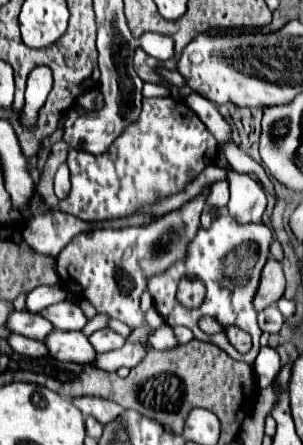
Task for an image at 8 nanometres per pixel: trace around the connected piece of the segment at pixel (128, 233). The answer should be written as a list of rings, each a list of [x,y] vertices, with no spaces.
[[[204,188],[194,200],[186,202],[180,210],[172,210],[142,228],[94,228],[78,234],[56,258],[60,280],[68,290],[80,292],[86,300],[90,300],[98,312],[106,312],[110,318],[118,318],[132,328],[142,326],[144,314],[138,306],[140,294],[146,290],[146,282],[152,274],[166,270],[172,262],[182,258],[180,246],[184,246],[186,254],[186,244],[196,236],[200,226],[206,194],[208,188]]]

